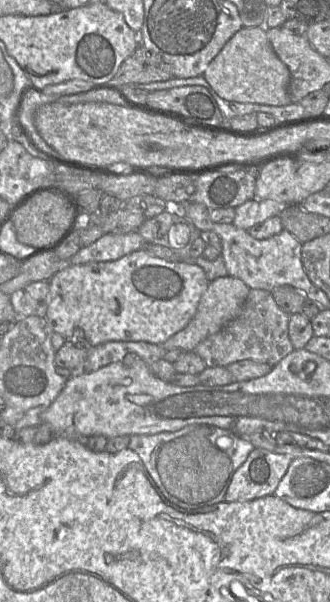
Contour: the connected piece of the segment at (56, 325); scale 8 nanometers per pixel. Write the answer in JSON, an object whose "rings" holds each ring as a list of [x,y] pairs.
{"rings":[[[137,250],[115,261],[84,265],[66,264],[49,283],[48,308],[45,319],[50,328],[65,340],[82,338],[90,347],[110,341],[148,342],[162,345],[184,329],[194,317],[200,299],[210,281],[203,268],[194,261],[168,261]]]}

